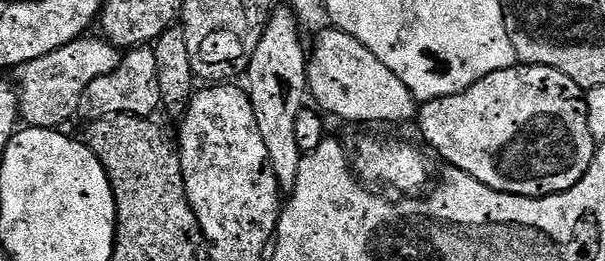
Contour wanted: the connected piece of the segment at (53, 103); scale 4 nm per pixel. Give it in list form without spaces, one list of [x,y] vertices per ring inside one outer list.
[[[83,35],[78,40],[44,55],[44,59],[18,66],[18,111],[27,126],[36,129],[58,129],[65,121],[75,120],[84,87],[88,87],[92,79],[100,79],[100,75],[108,75],[118,66],[119,50],[105,39],[90,36]]]

